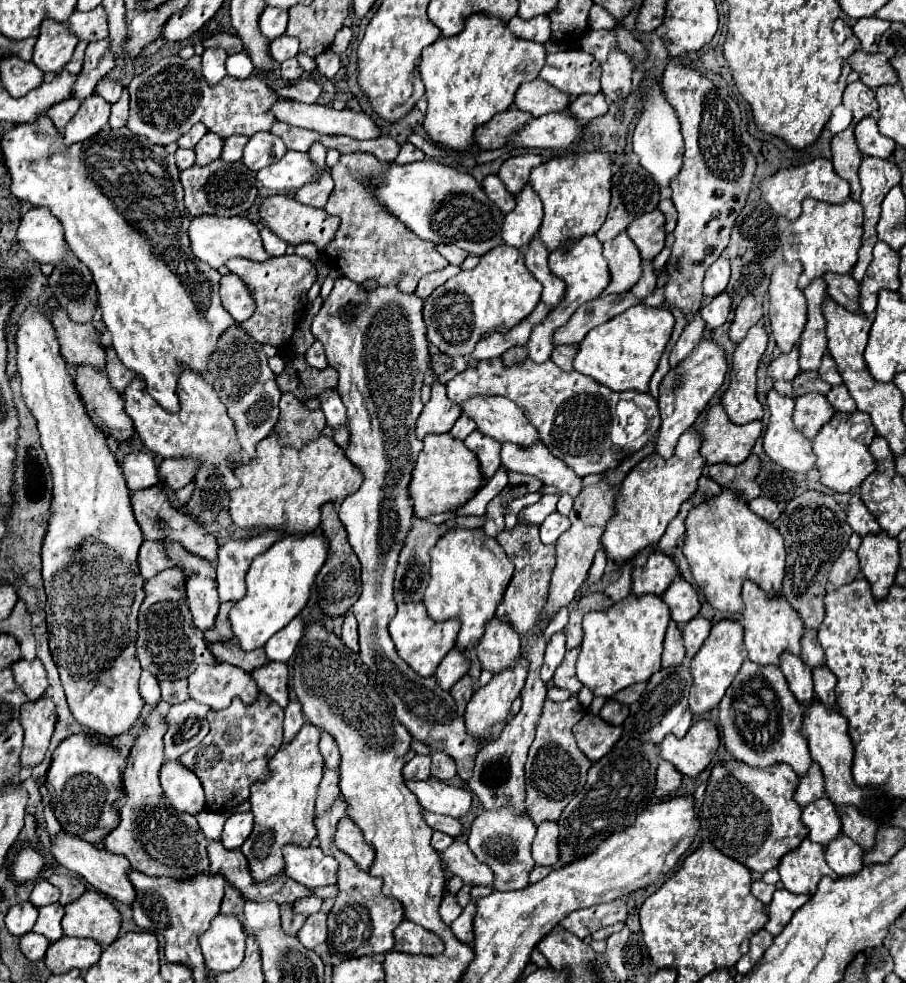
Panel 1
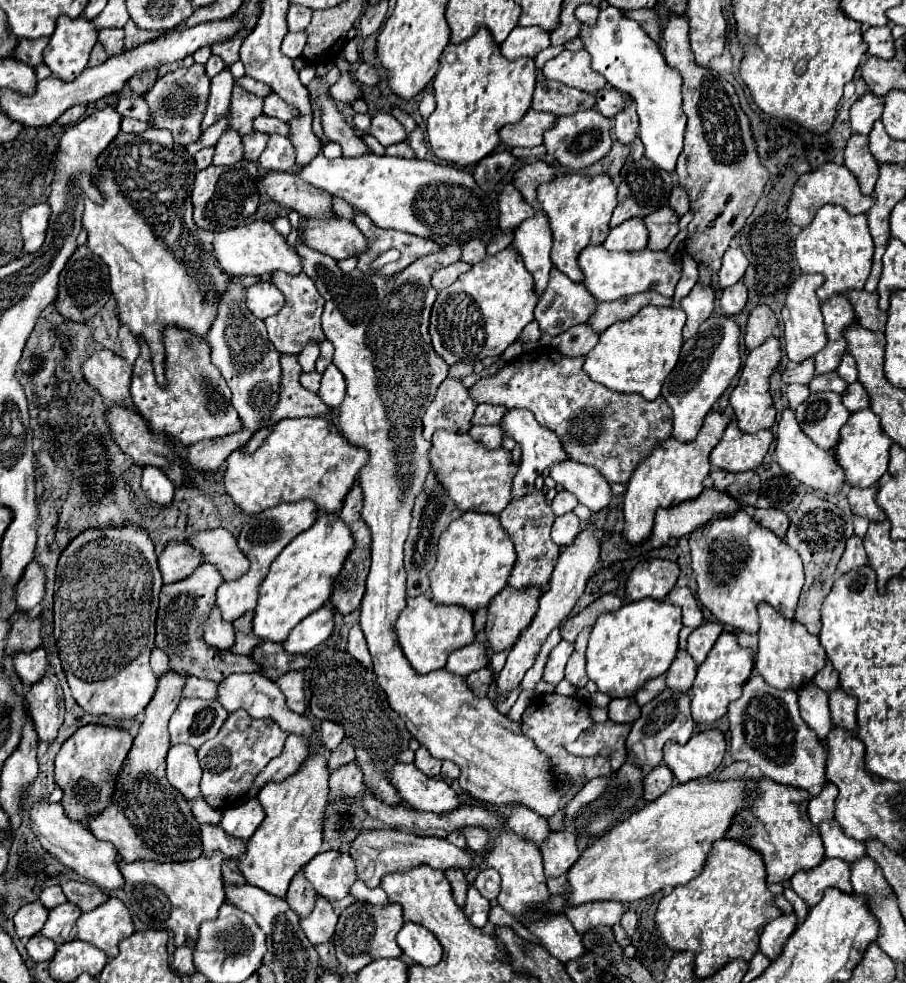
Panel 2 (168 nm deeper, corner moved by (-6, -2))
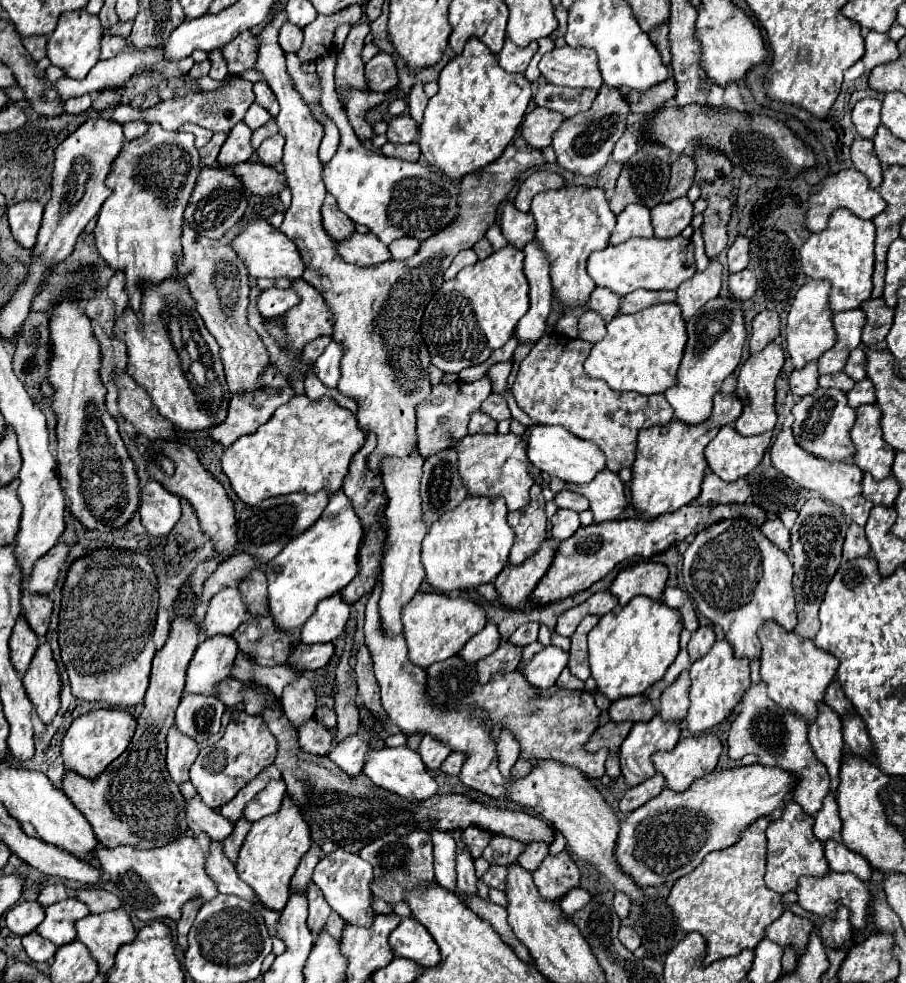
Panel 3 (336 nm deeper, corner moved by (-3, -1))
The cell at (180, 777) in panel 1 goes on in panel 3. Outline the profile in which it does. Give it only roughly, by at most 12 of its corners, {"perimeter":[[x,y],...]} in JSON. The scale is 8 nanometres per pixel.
{"perimeter":[[169,728],[169,774],[175,784],[189,780],[199,746],[189,736]]}

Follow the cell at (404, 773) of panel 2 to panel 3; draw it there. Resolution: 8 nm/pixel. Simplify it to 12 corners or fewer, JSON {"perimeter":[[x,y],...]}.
{"perimeter":[[407,746],[373,750],[363,774],[407,800],[437,794],[421,756]]}

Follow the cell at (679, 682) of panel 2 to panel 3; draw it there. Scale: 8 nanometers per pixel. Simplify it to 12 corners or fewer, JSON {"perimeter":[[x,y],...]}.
{"perimeter":[[689,672],[663,692],[659,714],[681,724],[689,710]]}

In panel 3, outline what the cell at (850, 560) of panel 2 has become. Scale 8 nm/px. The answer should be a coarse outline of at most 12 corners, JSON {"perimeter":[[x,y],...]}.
{"perimeter":[[863,526],[847,528],[843,558],[853,560],[869,554]]}

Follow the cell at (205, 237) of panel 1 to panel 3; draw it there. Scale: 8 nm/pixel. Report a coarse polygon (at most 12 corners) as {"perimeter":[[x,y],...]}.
{"perimeter":[[267,220],[249,224],[231,248],[251,278],[299,280],[297,246]]}

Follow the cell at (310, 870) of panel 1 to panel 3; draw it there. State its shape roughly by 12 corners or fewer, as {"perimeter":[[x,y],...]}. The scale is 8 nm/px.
{"perimeter":[[335,850],[313,882],[347,924],[371,928],[371,864]]}

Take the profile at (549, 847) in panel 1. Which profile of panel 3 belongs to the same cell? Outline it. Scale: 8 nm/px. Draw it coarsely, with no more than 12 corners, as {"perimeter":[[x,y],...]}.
{"perimeter":[[569,852],[549,854],[533,872],[543,900],[579,886]]}

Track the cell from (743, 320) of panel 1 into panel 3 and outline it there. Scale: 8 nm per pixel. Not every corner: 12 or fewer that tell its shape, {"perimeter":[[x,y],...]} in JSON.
{"perimeter":[[763,310],[751,324],[749,350],[761,352],[781,334],[779,314]]}

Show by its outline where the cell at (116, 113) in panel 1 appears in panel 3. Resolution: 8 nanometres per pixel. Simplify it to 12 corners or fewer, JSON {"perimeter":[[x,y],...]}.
{"perimeter":[[127,122],[123,126],[125,142],[147,132],[147,122]]}

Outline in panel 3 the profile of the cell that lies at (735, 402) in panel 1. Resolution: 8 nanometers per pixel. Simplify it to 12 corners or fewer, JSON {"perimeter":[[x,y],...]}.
{"perimeter":[[771,342],[737,376],[741,436],[773,430],[785,354]]}

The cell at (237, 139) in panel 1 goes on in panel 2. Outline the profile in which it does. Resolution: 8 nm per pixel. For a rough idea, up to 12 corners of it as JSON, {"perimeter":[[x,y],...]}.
{"perimeter":[[266,133],[242,137],[244,159],[258,161],[268,141]]}

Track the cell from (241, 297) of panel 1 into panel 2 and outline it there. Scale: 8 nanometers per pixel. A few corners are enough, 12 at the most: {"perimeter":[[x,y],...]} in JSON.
{"perimeter":[[268,281],[246,287],[246,305],[266,319],[280,311],[284,295]]}

